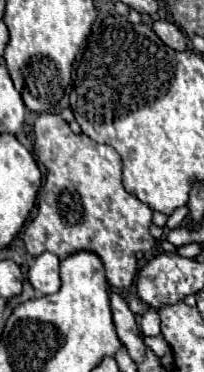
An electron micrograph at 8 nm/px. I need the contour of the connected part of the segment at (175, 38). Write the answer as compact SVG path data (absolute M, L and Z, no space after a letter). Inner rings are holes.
M157 20L153 24L153 30L169 48L179 50L179 52L183 52L187 48L187 38L183 36L183 32L175 24L171 24L167 20Z

